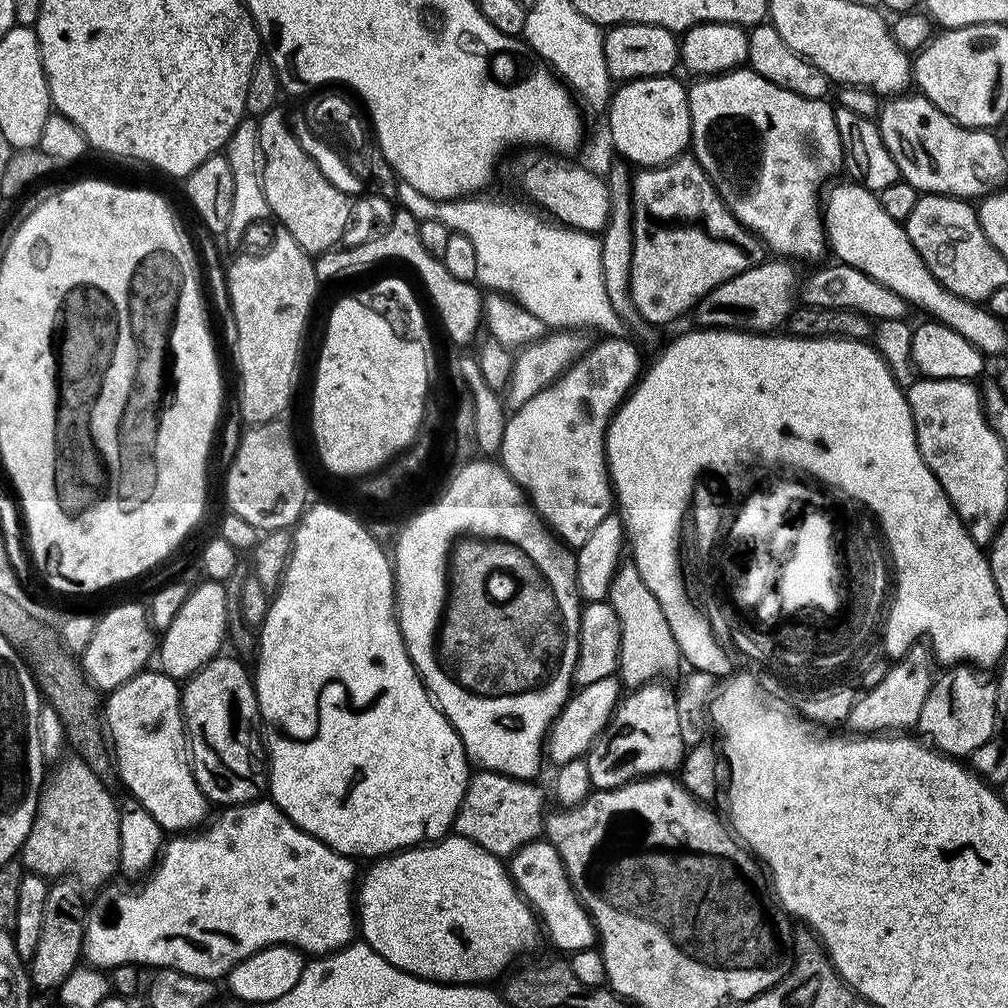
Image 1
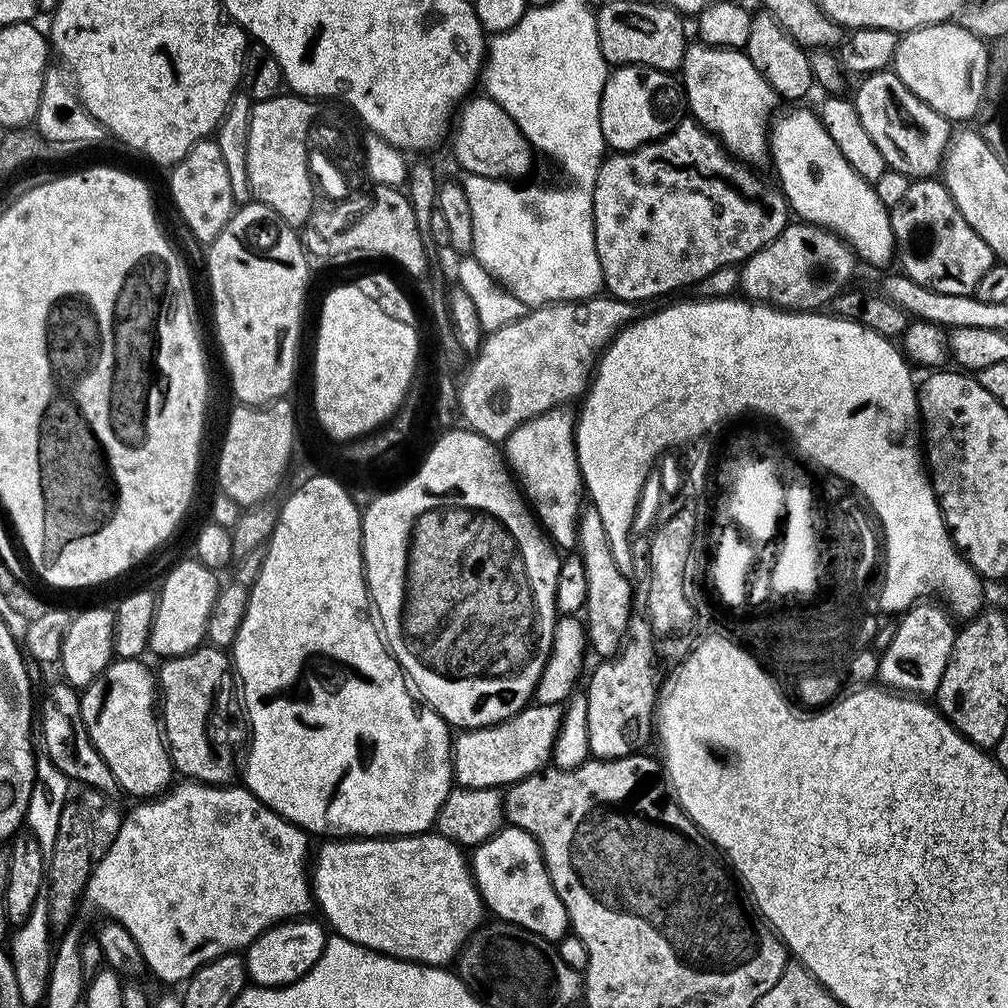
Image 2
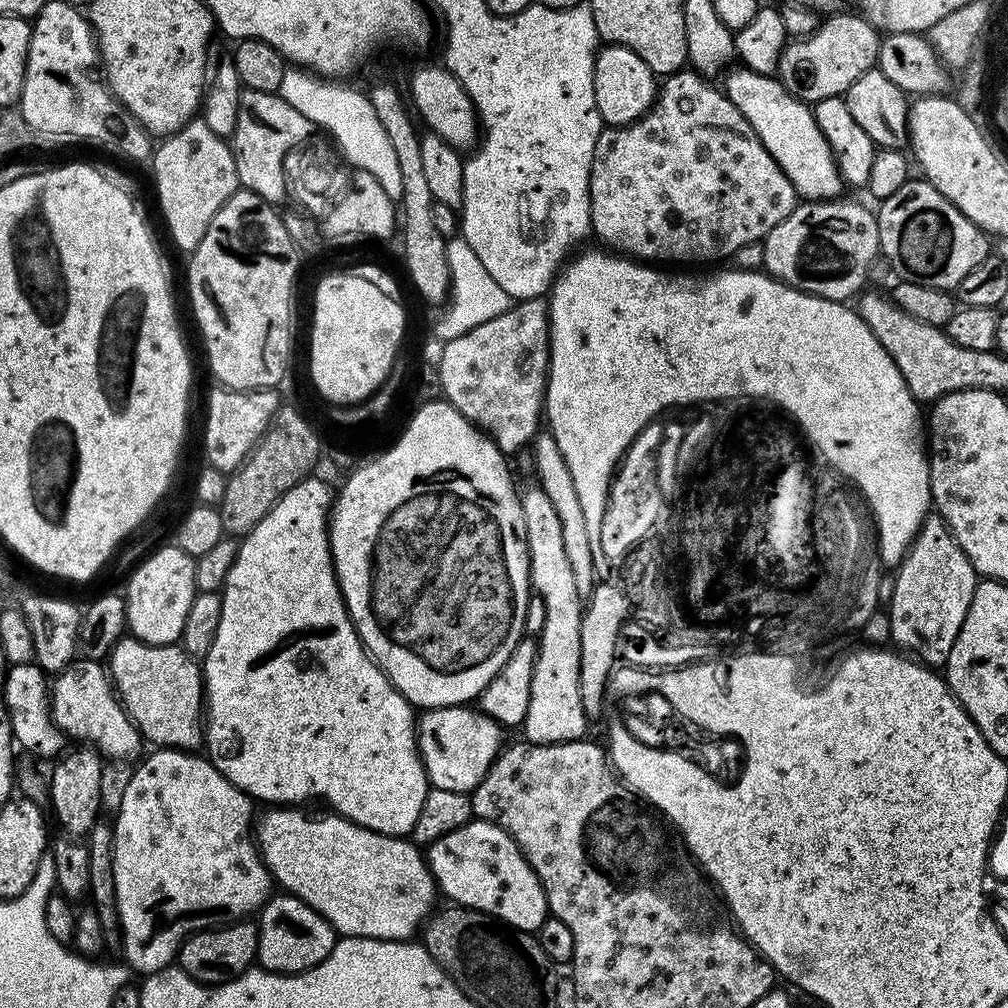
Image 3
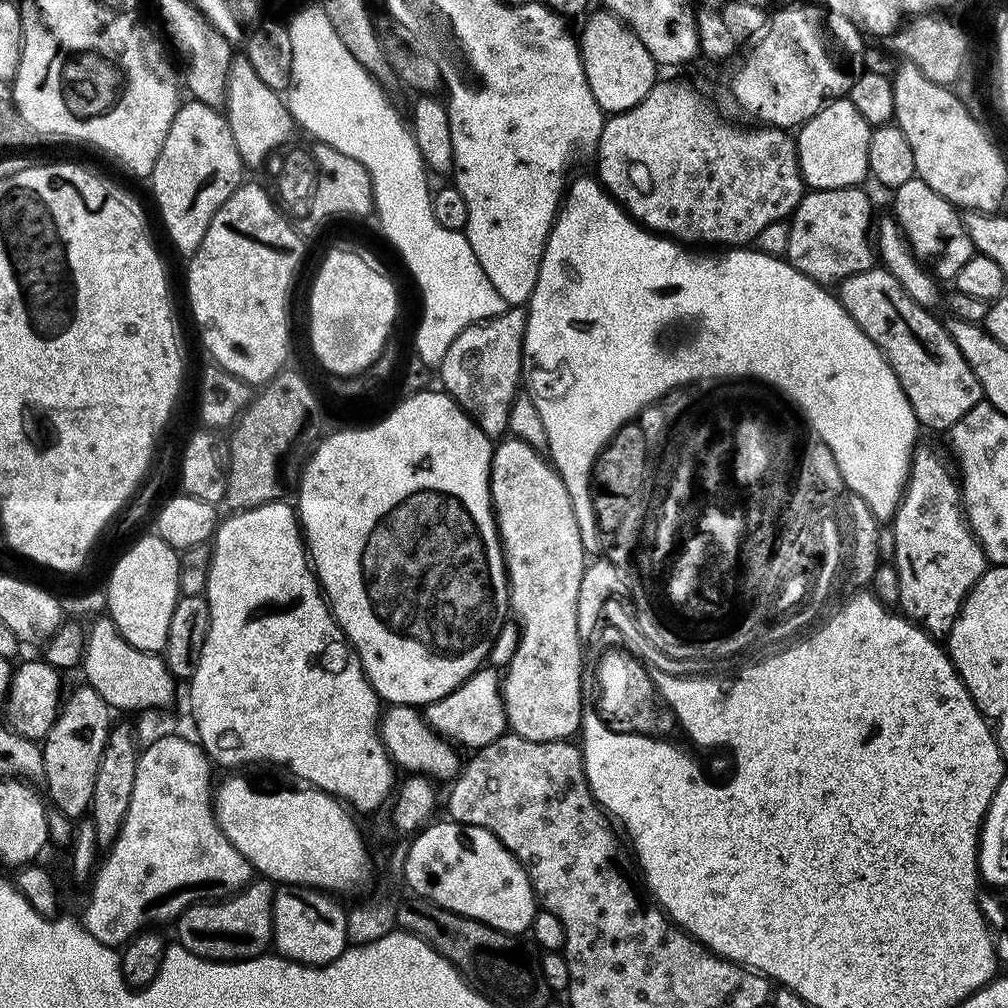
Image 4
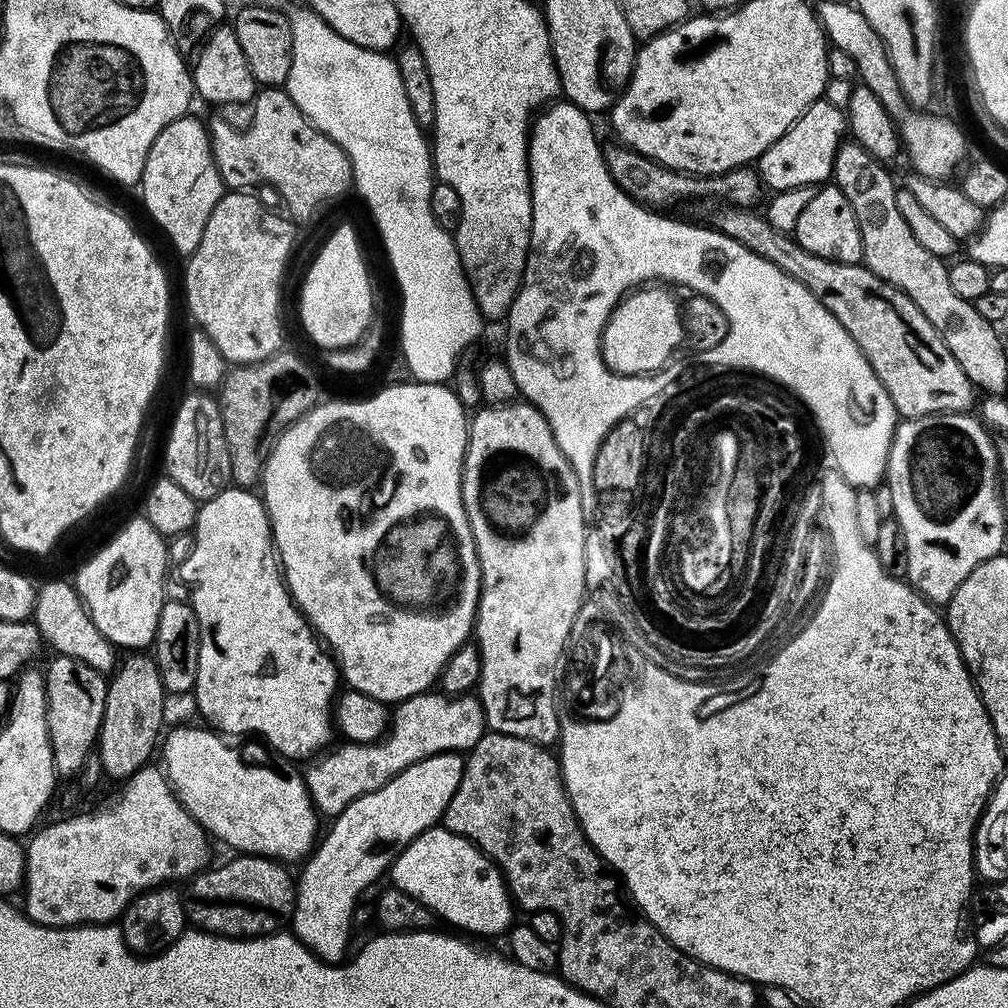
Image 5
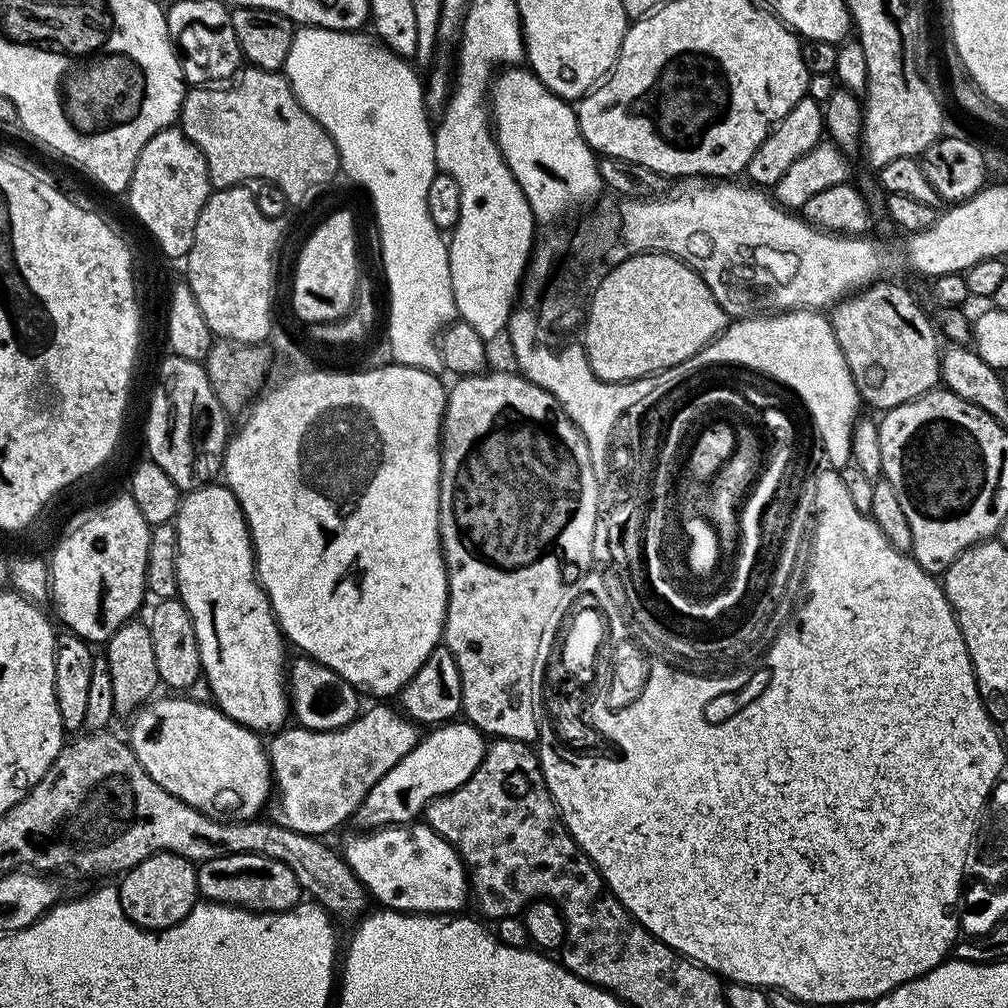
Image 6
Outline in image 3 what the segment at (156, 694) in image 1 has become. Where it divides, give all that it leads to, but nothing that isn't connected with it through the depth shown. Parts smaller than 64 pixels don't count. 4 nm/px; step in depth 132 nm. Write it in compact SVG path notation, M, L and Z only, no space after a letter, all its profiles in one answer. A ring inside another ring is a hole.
M81 659L79 663L65 668L51 681L52 719L63 730L65 737L72 739L73 736L76 742L87 742L101 757L127 761L131 761L132 756L139 757L142 745L140 730L120 703L107 667L95 660Z

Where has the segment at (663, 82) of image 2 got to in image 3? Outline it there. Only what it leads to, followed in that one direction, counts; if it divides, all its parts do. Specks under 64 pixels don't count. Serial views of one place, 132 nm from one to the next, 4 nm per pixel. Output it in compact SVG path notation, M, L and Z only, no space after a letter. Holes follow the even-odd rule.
M609 44L597 51L594 66L594 102L605 125L632 124L645 116L656 102L657 91L657 77L650 70L650 66L646 66L646 62L642 62L642 58L634 54L634 50L623 48L620 44Z

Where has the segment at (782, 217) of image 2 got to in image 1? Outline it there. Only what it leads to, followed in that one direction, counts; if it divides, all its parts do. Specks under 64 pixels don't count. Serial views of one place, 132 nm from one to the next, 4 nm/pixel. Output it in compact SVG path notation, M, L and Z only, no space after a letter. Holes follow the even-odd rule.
M691 154L678 156L669 164L645 168L633 175L632 229L634 262L630 270L630 294L634 298L634 306L638 306L638 314L653 326L668 324L683 312L691 313L706 294L756 264L763 264L766 259L763 240L737 222L710 182L706 170L702 170Z

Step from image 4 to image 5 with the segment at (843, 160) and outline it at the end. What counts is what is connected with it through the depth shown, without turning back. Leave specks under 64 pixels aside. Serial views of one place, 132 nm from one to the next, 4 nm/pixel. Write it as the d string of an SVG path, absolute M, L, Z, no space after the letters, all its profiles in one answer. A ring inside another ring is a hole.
M823 98L813 102L802 115L761 154L758 161L758 175L765 189L772 188L773 193L785 192L791 188L810 188L823 185L825 182L833 179L834 158L838 154L841 144L846 140L846 112L845 109L834 106L828 100Z

